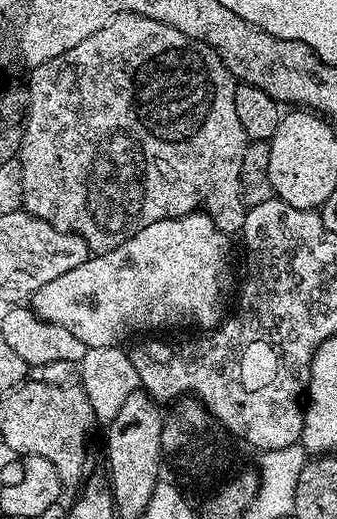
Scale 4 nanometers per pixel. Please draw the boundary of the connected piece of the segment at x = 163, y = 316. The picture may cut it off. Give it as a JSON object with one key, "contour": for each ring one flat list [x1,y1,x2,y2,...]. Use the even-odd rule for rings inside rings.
{"contour":[[202,212,186,214,180,218,170,218,169,220,157,220,157,224,149,224,149,228,141,228,141,232,137,232,129,240,117,244,117,248,104,254,89,256,81,264,77,264,77,268,73,268,73,272,65,272,65,276,57,276,57,280,49,280,49,284,45,284,45,288,37,288,37,292,29,300,29,306,41,320,61,324,61,328,69,328,69,332,73,332,73,336,77,336,77,340,81,340,81,344,93,348,105,348,126,343,126,338,135,329,159,330,162,326,171,325,196,326,196,331,199,332,214,330,228,313,227,289,231,286,231,266,227,263,227,242,229,242,228,235,219,230,217,224,213,224,209,215]]}

